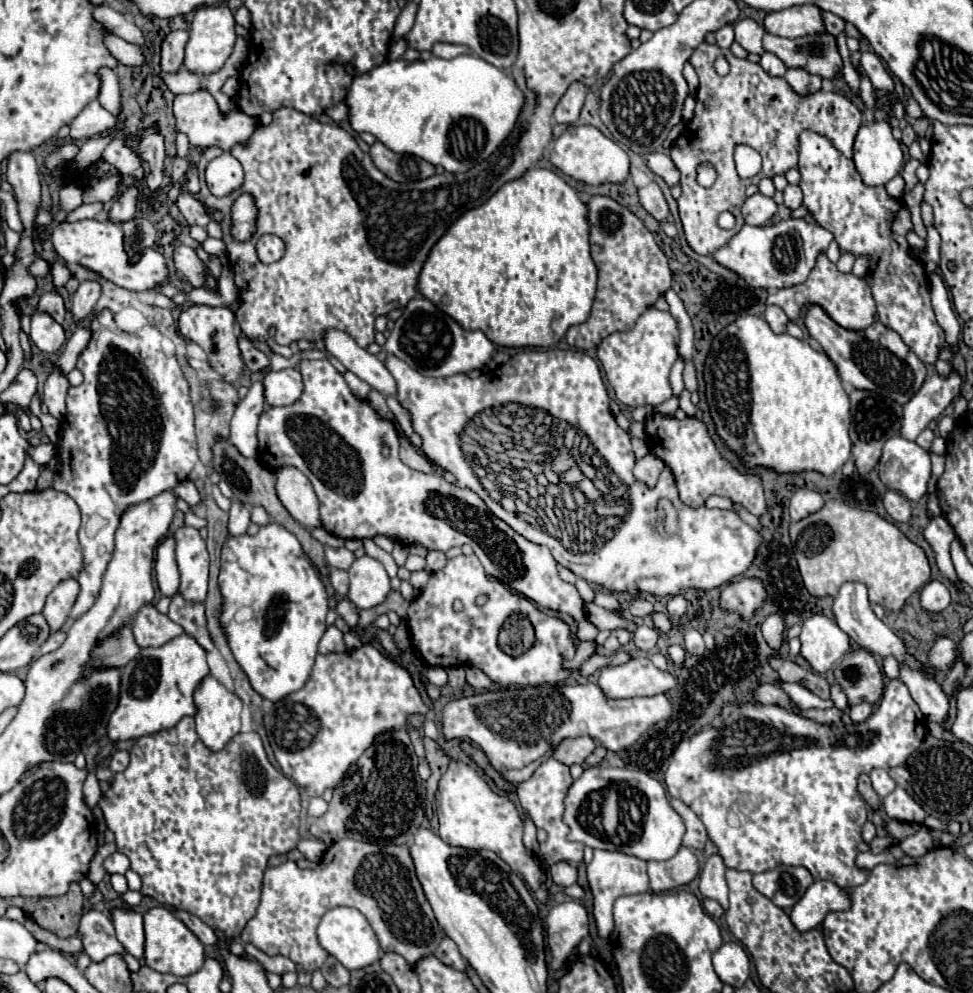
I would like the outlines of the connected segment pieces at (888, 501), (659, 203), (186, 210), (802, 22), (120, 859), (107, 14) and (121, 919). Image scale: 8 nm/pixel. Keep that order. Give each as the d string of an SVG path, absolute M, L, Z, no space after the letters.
M887 491L885 497L883 497L883 505L887 509L887 513L895 519L895 521L901 521L901 523L907 523L911 519L911 503L901 497L899 493L895 491Z
M649 183L647 187L639 189L639 199L641 199L641 205L657 219L657 221L665 221L669 217L669 207L667 207L667 201L659 189L657 183Z
M183 179L183 183L181 183L181 193L179 193L177 205L179 205L183 217L185 217L185 221L187 221L189 225L201 225L201 227L205 227L205 225L211 221L211 217L207 215L205 207L185 189L185 179Z
M801 5L801 7L789 7L767 13L763 27L771 35L789 37L789 39L825 31L821 11L815 5Z
M117 851L105 859L105 869L107 869L107 873L121 873L123 875L129 869L129 859Z
M100 5L95 8L93 17L118 37L140 47L144 46L145 38L142 31L135 24L127 21L120 12Z
M117 907L117 909L111 909L111 921L115 925L117 939L127 949L127 953L131 953L135 959L141 959L143 957L143 945L145 945L141 913Z

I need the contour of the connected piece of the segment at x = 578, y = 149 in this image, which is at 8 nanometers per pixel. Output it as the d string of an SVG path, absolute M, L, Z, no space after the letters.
M571 125L567 127L557 141L553 141L553 151L549 155L551 163L567 173L569 177L583 181L587 185L601 183L623 183L629 177L629 157L627 153L607 139L599 129L589 125Z

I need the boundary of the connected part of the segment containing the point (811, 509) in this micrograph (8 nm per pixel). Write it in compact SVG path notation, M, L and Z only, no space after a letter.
M797 489L791 497L789 511L791 511L791 521L801 521L803 517L819 511L823 507L823 497L817 491L811 489Z

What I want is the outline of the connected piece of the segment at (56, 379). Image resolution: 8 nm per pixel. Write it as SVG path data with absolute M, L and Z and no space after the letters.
M53 371L45 383L45 389L43 389L43 403L47 405L49 413L57 419L61 419L65 415L67 389L69 389L67 377L61 375L59 371Z

